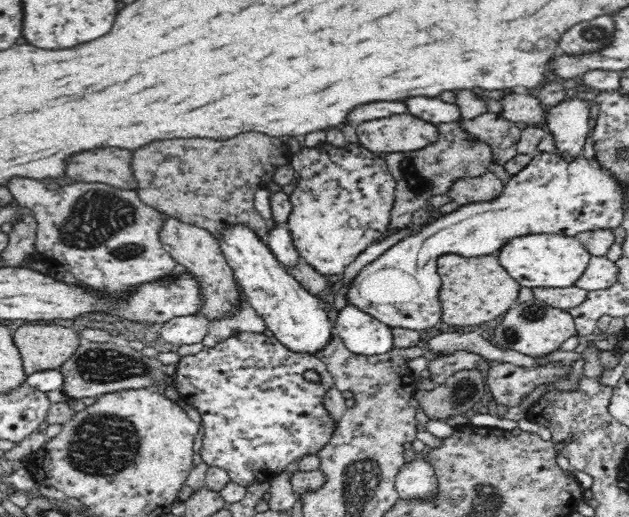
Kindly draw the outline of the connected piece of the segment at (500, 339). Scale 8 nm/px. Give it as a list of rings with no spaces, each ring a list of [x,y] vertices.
[[[530,300],[508,310],[503,321],[491,329],[492,342],[502,350],[515,350],[520,354],[541,357],[559,350],[560,345],[575,335],[575,322],[571,314],[540,300]]]

